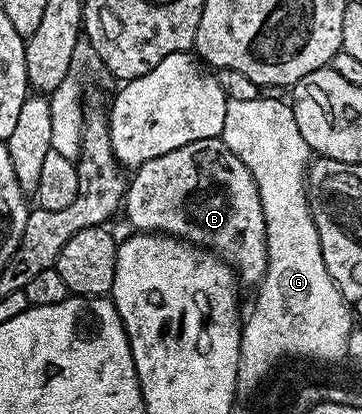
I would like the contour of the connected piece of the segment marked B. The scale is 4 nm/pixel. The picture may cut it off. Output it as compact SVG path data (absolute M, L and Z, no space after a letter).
M203 138L180 144L175 150L151 158L132 173L125 190L123 216L130 220L138 232L159 232L187 240L199 248L217 253L237 274L242 285L260 285L265 277L267 262L267 226L255 178L243 162L219 138Z

